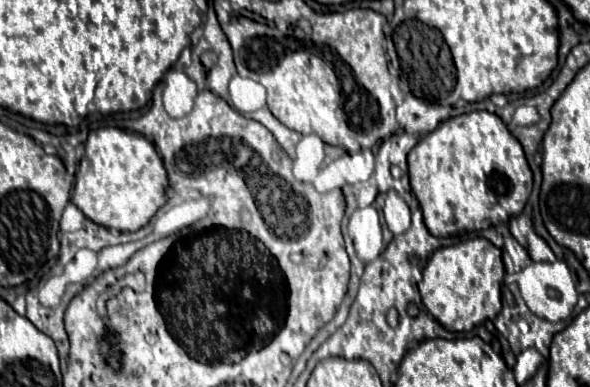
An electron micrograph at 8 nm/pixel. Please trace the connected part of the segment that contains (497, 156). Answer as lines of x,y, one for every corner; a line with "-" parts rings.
473,111
447,119
433,133
423,137
409,153
409,179
421,205
425,225
435,237
449,237
461,231
479,231
509,221
523,211
533,187
533,175
521,143
511,135
507,125
489,111

